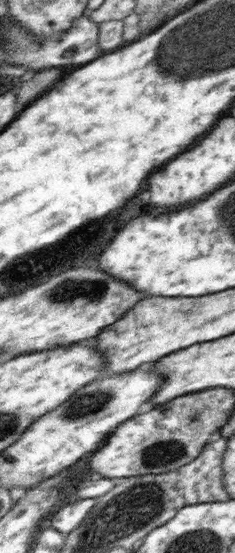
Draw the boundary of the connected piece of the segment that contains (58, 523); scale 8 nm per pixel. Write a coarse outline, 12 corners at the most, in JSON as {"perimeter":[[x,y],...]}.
{"perimeter":[[97,500],[65,504],[48,521],[60,533],[77,530]]}

